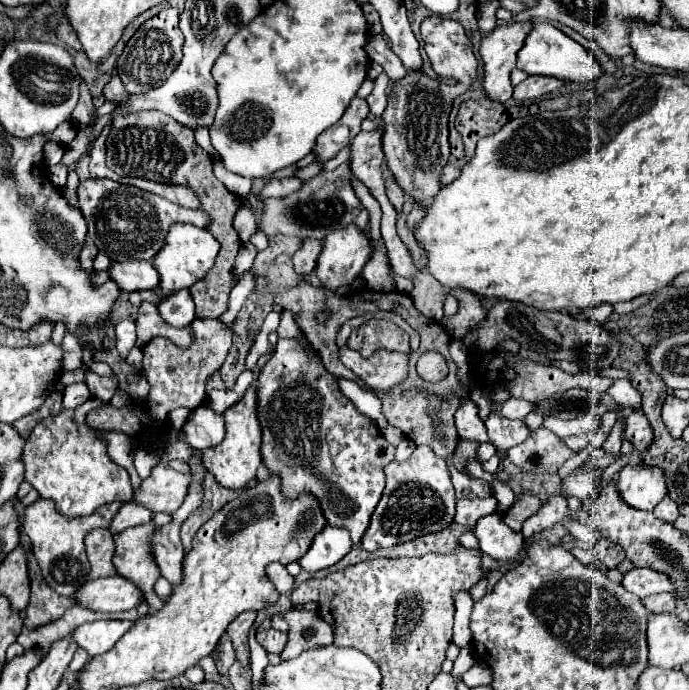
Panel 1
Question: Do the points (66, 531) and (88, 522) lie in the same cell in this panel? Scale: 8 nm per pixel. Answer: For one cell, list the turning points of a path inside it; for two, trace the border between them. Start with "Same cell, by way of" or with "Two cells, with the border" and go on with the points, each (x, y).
Same cell, by way of (77, 529)

